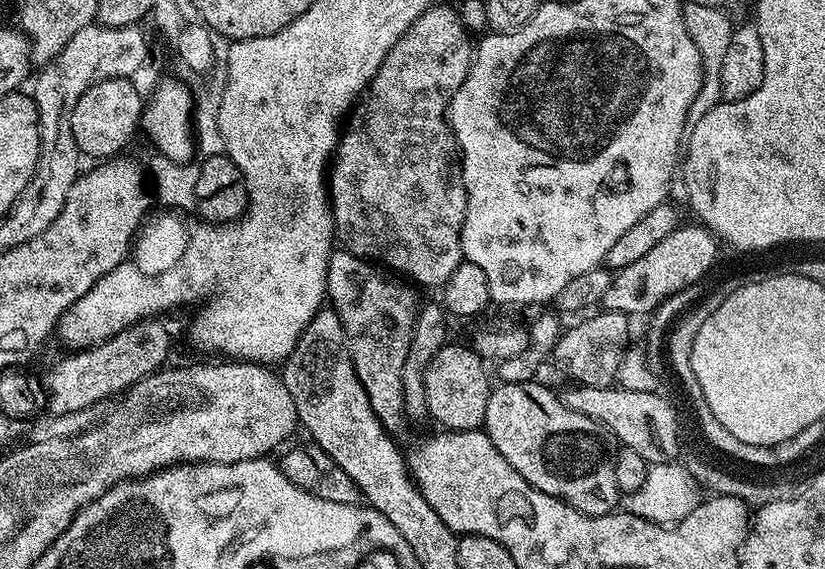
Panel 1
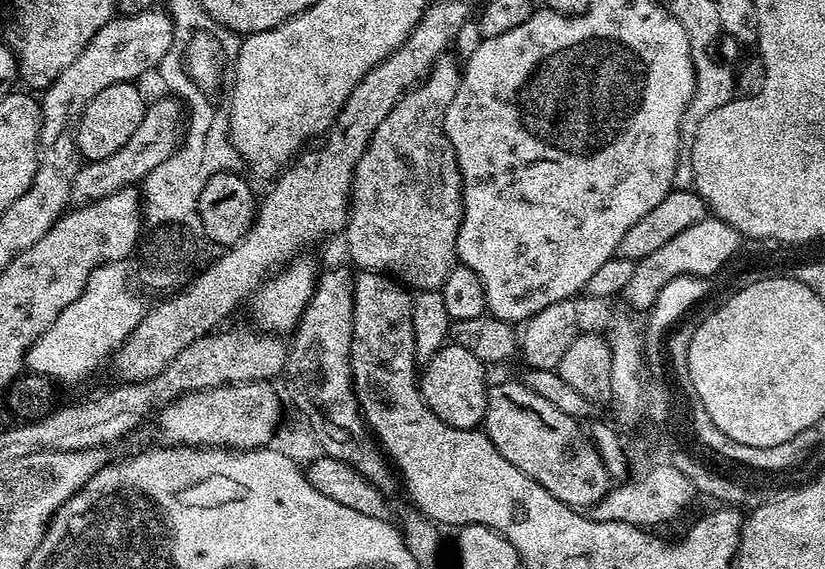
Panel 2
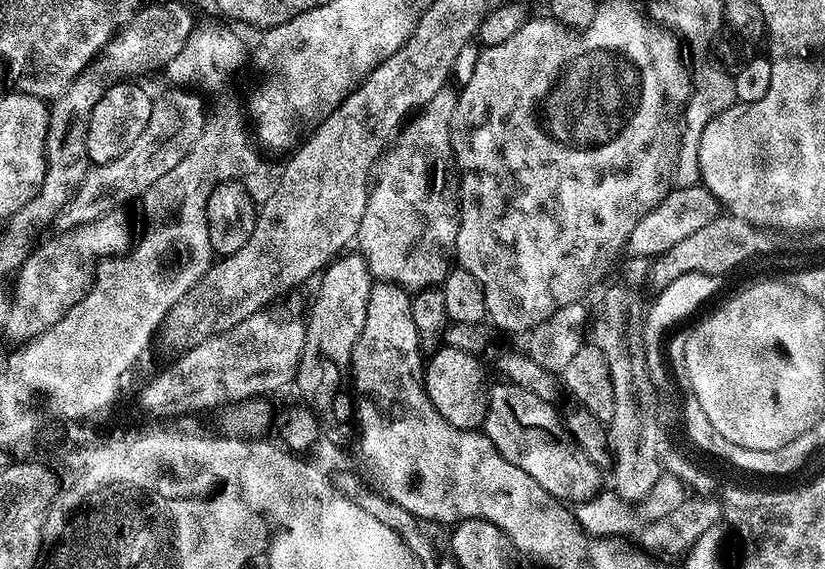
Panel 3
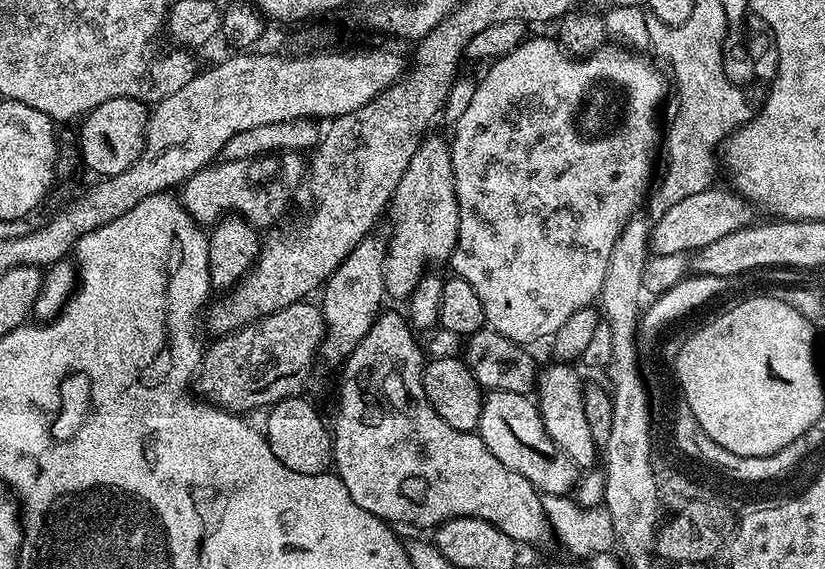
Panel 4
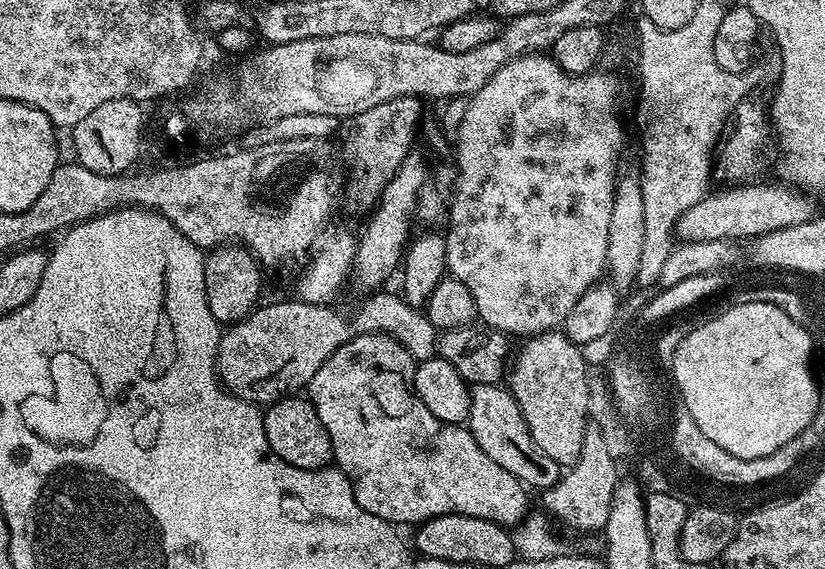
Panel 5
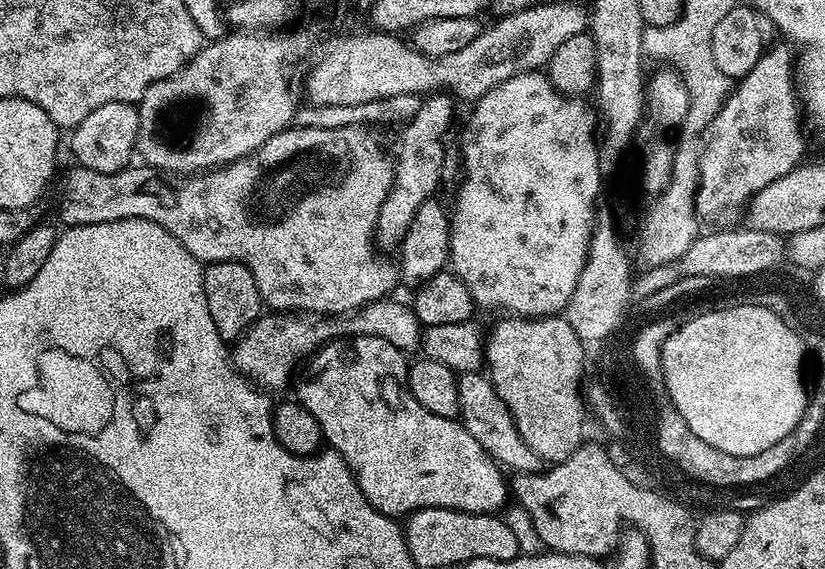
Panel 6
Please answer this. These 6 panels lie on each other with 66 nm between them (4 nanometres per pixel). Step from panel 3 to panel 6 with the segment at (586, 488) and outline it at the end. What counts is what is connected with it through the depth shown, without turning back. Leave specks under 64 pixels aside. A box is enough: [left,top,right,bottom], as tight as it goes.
[458,371,542,474]

